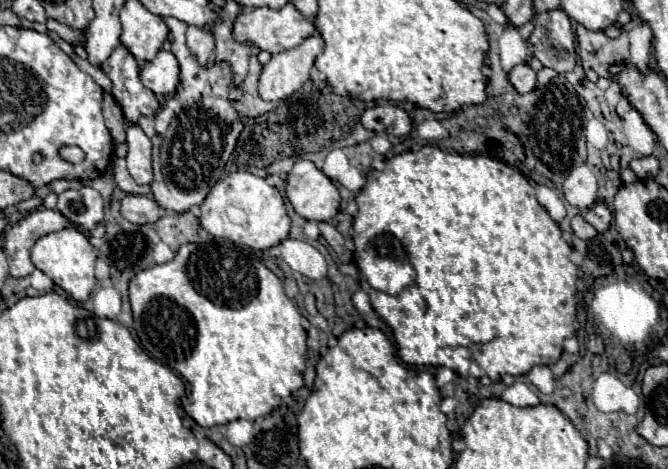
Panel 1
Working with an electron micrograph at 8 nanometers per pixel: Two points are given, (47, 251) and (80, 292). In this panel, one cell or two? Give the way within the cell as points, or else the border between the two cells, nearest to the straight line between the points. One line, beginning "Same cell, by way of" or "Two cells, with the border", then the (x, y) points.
Same cell, by way of (53, 266)

